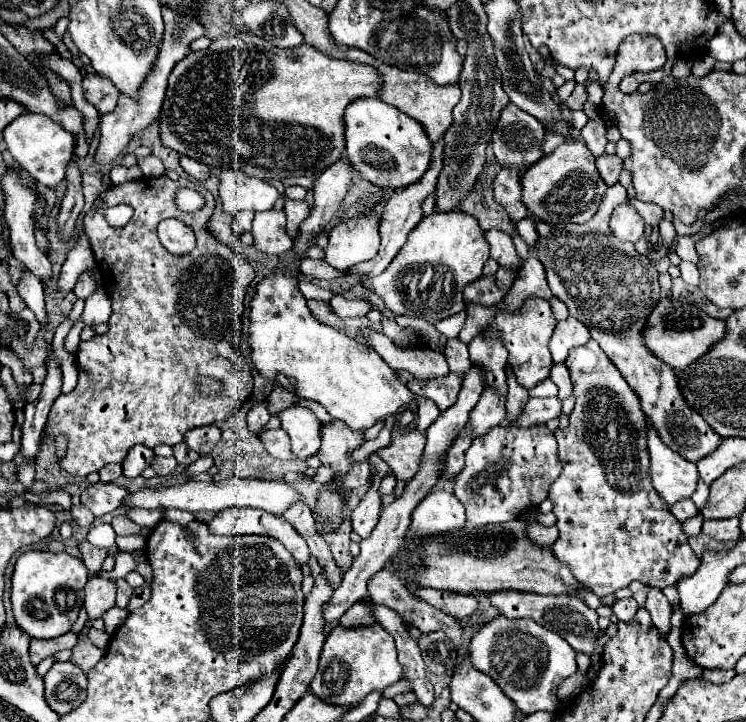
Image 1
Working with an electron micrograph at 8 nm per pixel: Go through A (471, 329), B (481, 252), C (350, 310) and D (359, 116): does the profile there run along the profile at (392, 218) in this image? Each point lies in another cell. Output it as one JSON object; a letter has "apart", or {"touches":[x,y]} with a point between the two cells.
{"A":"apart","B":{"touches":[392,258]},"C":"apart","D":{"touches":[421,175]}}

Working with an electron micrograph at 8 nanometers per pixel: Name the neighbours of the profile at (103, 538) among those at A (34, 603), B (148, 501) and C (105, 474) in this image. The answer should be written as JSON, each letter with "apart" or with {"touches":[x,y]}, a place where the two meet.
{"A":"apart","B":"apart","C":"apart"}

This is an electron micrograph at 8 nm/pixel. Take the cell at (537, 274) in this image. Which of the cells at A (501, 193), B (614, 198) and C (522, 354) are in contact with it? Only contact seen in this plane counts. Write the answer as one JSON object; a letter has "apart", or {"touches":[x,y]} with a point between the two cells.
{"A":"apart","B":{"touches":[544,272]},"C":{"touches":[522,302]}}

